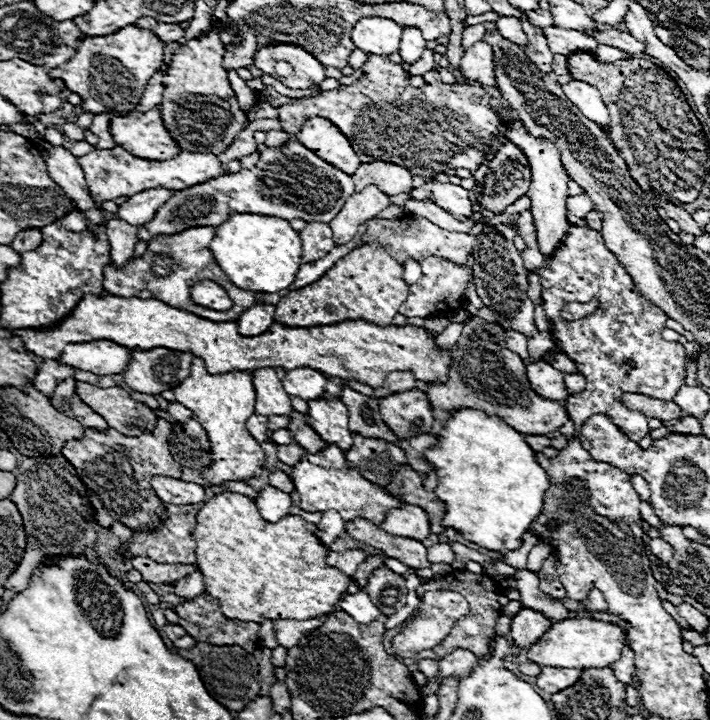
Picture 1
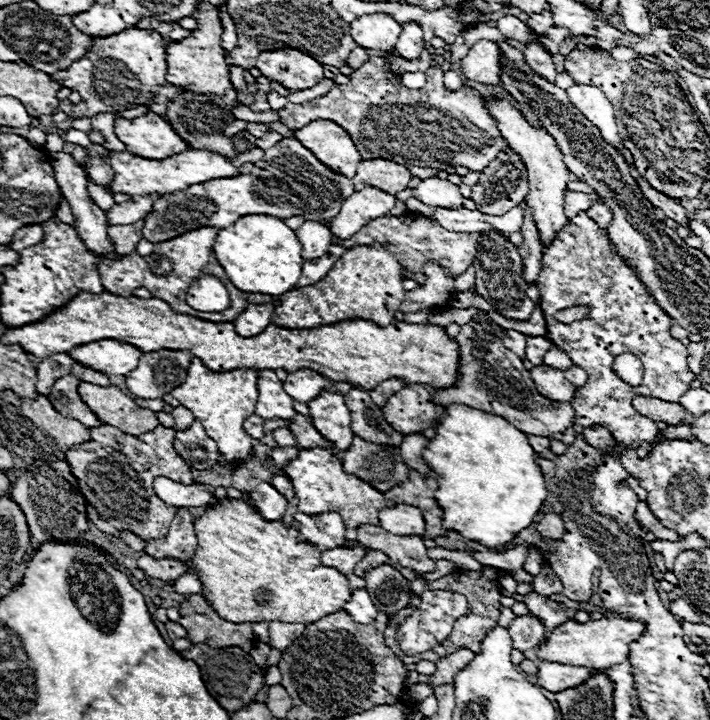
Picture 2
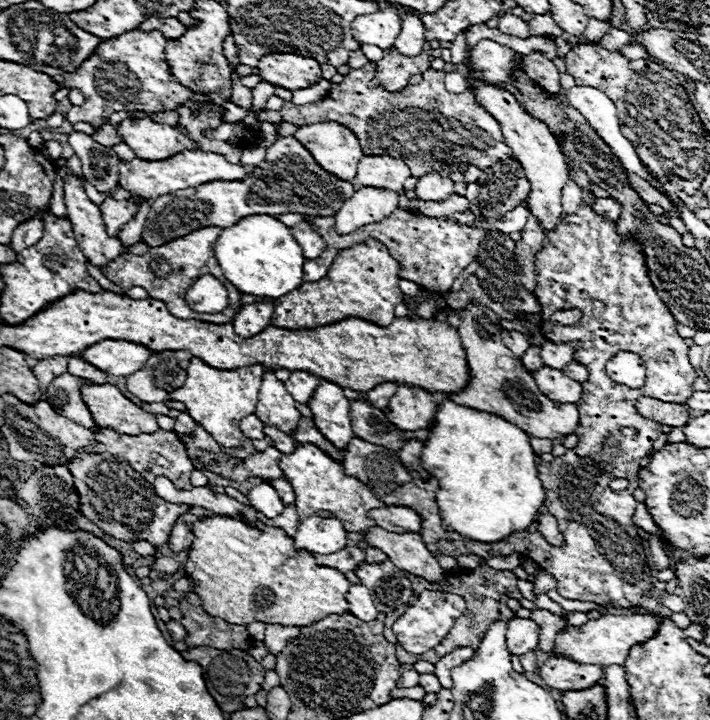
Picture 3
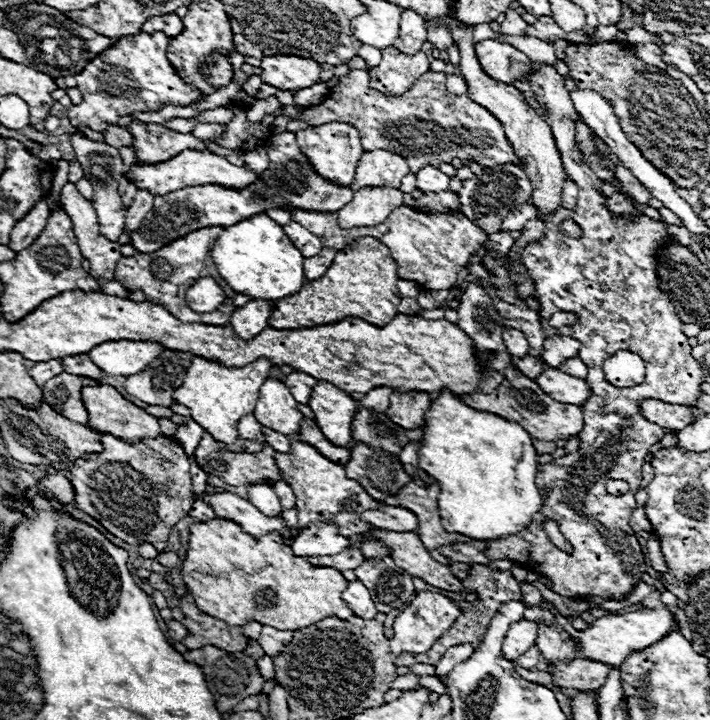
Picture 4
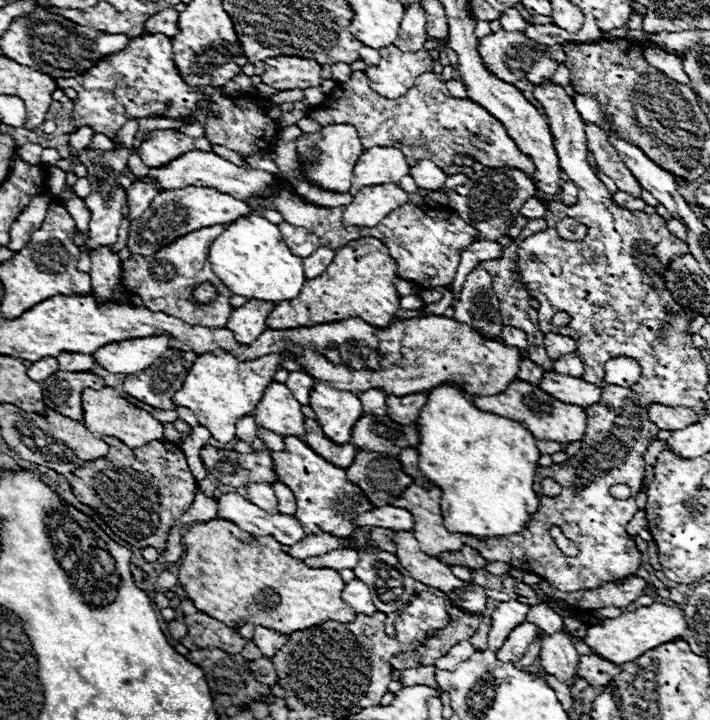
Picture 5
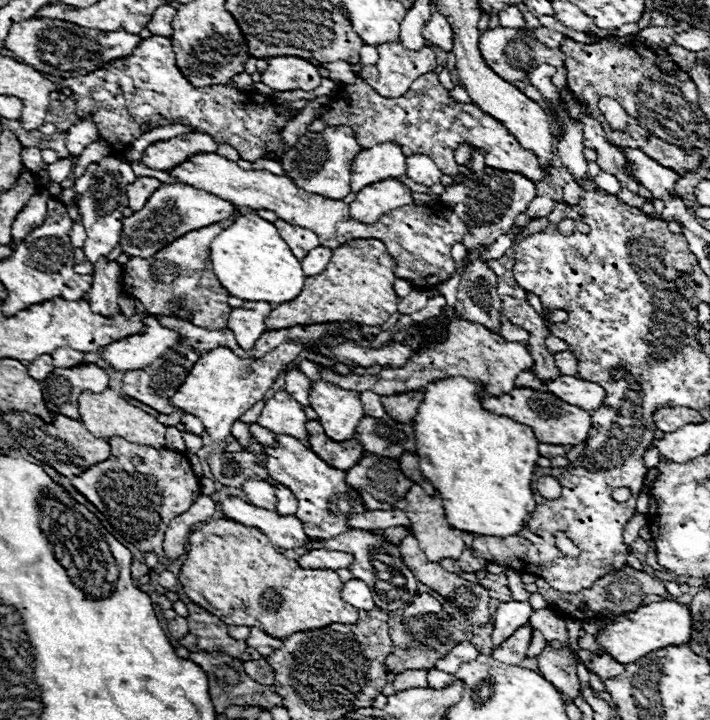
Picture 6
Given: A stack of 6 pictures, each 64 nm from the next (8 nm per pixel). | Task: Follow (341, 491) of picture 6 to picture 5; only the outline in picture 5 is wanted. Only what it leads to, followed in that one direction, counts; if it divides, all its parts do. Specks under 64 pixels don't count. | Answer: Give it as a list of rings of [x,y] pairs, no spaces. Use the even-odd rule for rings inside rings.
[[[286,436],[284,444],[286,448],[282,452],[272,452],[272,466],[278,480],[290,486],[290,490],[296,496],[296,504],[298,504],[296,518],[302,524],[304,532],[310,534],[324,530],[338,538],[346,538],[354,534],[356,526],[352,524],[352,518],[356,518],[366,510],[372,510],[372,504],[366,500],[364,492],[356,484],[346,480],[346,472],[342,468],[326,462],[296,436]]]

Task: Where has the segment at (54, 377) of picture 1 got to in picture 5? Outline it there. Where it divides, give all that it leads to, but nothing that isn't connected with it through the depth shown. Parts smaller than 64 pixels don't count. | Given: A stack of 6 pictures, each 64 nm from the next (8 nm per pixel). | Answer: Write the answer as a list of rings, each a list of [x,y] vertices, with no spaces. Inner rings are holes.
[[[42,358],[38,362],[34,362],[30,368],[28,368],[28,374],[32,380],[36,382],[42,382],[46,380],[50,374],[58,372],[58,362],[54,358]]]

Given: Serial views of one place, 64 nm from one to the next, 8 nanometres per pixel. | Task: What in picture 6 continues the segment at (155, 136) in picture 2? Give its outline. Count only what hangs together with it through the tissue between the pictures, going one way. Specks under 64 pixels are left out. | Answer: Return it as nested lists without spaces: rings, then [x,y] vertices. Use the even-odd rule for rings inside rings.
[[[192,132],[192,134],[182,134],[170,140],[160,140],[148,146],[142,156],[142,162],[152,170],[168,172],[174,166],[186,162],[194,154],[216,152],[216,150],[218,150],[218,142],[214,142],[214,138],[210,138],[208,134]]]

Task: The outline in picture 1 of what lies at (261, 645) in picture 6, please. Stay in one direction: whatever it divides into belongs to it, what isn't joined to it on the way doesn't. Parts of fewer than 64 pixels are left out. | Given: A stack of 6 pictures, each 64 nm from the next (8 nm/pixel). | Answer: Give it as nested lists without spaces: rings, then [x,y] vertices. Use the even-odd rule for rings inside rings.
[[[326,616],[314,618],[314,620],[278,620],[278,622],[274,622],[274,636],[276,636],[278,646],[284,646],[284,648],[296,646],[298,640],[306,632],[318,628],[324,620],[326,620]]]

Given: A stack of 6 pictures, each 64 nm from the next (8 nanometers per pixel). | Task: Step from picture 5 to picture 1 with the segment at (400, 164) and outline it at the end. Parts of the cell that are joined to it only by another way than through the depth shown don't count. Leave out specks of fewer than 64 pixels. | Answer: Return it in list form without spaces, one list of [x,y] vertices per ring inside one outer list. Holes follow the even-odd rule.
[[[384,160],[360,164],[352,178],[356,184],[356,192],[362,192],[364,186],[368,186],[368,184],[378,186],[388,196],[396,196],[400,192],[412,190],[412,174],[404,166],[384,162]]]

